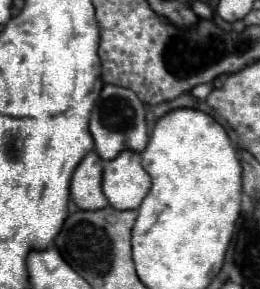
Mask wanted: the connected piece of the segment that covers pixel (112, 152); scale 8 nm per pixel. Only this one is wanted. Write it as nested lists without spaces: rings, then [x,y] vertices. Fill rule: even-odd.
[[[104,85],[100,97],[96,99],[100,103],[92,109],[90,119],[90,133],[96,143],[96,153],[104,159],[116,159],[122,151],[136,151],[142,153],[148,143],[148,129],[146,129],[146,117],[144,117],[144,105],[136,97],[134,91],[128,91],[126,87],[116,85]]]

